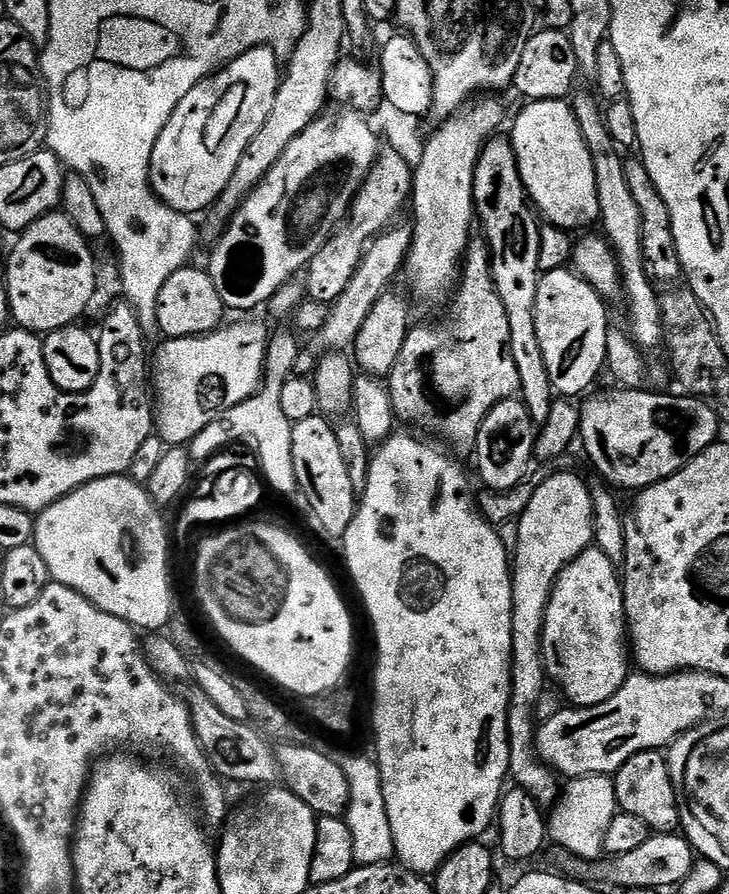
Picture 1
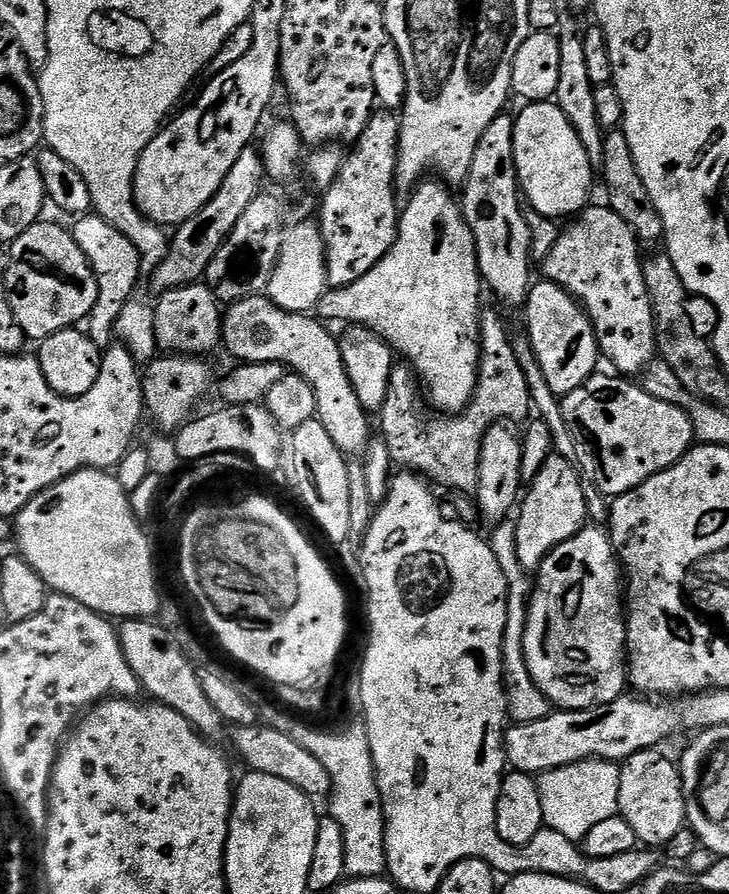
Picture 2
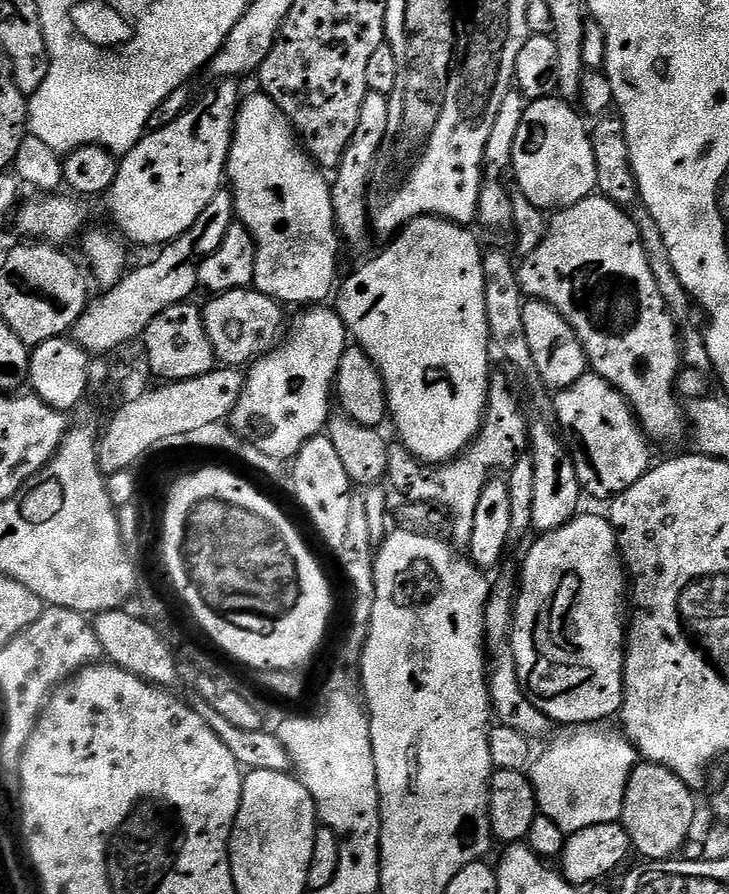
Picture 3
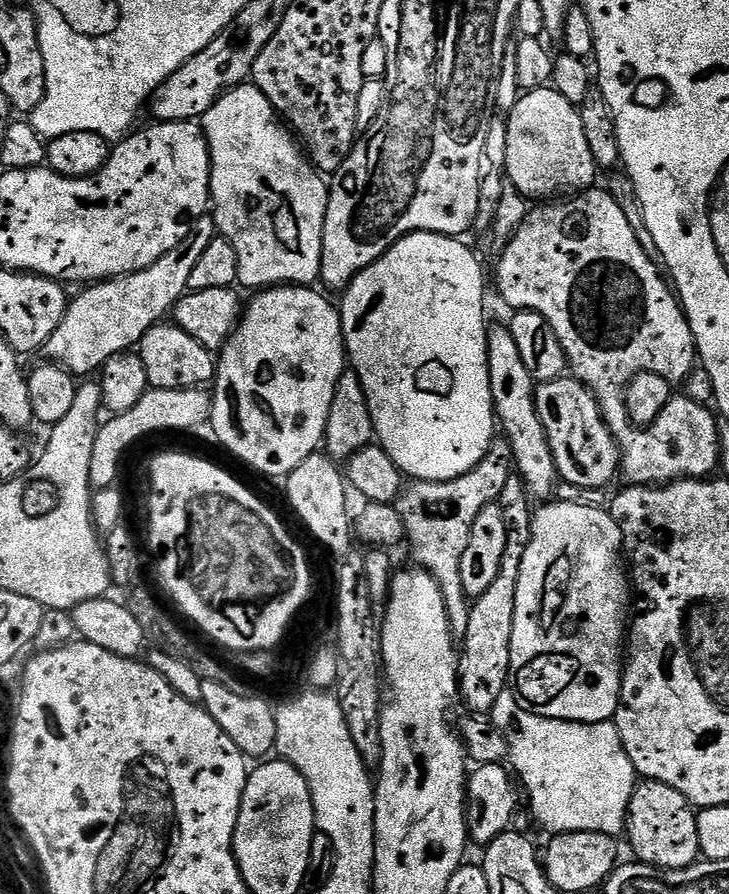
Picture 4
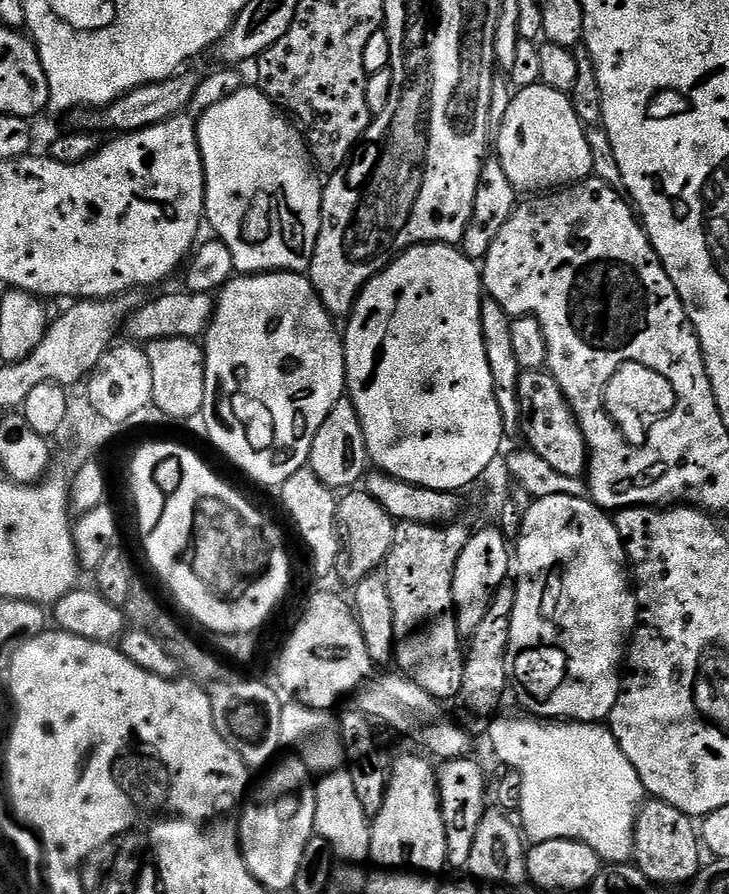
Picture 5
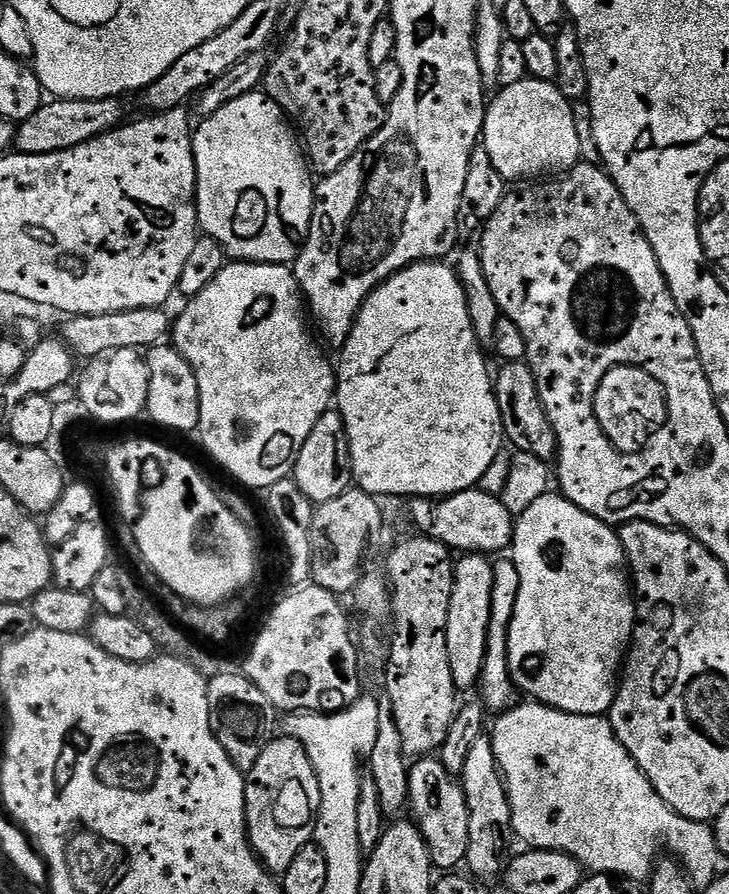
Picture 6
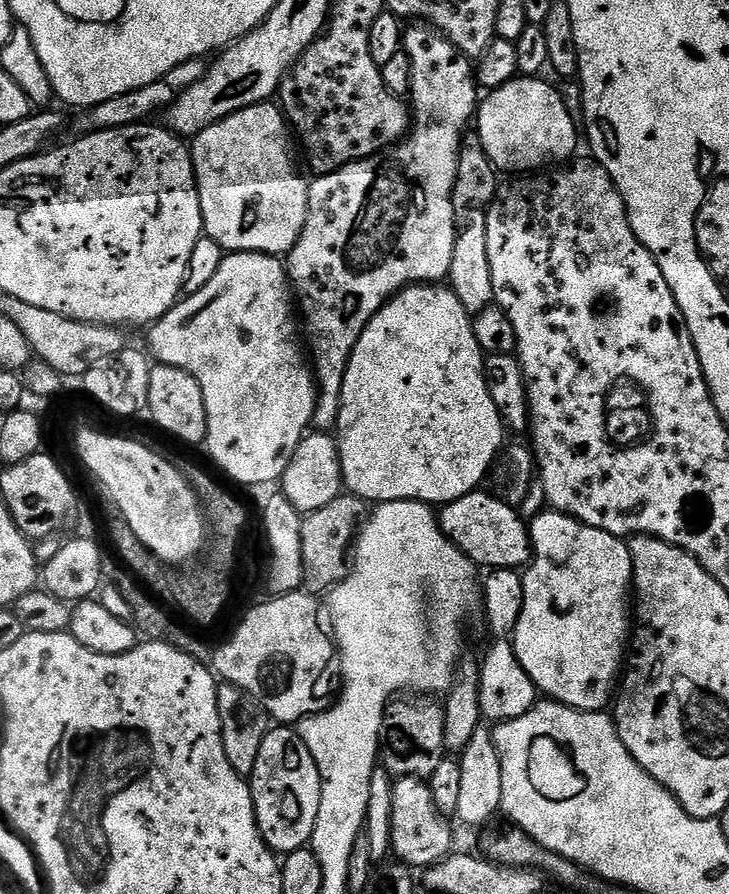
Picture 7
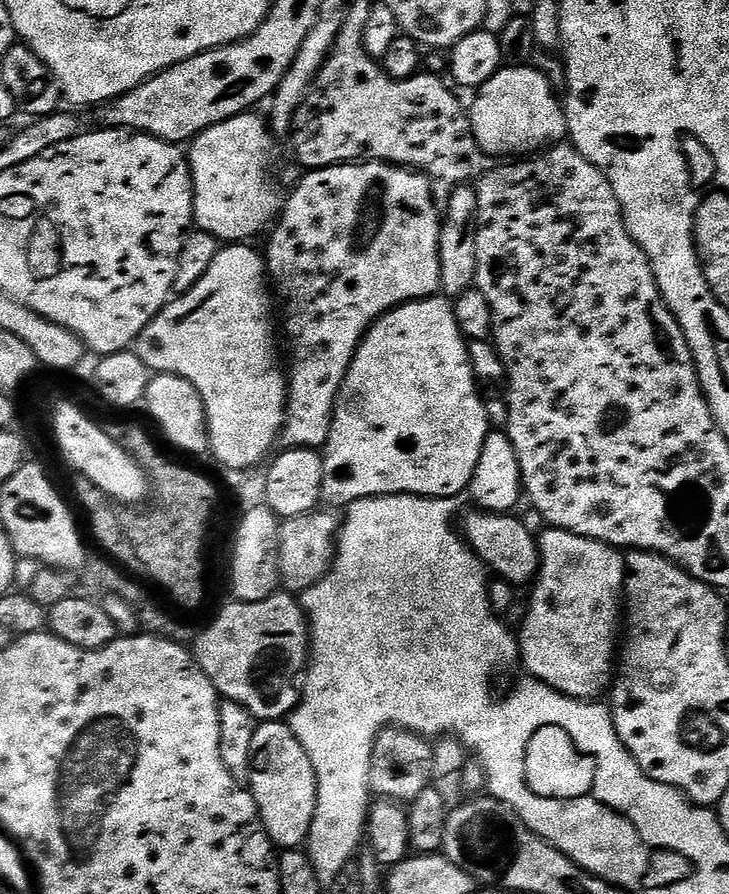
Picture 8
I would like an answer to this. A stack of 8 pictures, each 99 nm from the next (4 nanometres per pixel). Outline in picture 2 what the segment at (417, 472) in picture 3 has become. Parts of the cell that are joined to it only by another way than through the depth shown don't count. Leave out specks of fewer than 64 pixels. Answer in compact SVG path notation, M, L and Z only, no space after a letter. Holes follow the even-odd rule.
M485 311L481 315L480 375L476 377L476 393L468 407L455 414L437 414L429 410L412 369L393 367L390 386L386 389L386 402L378 413L378 432L389 445L395 446L397 465L425 472L434 483L444 488L475 493L482 458L482 438L486 438L488 427L497 422L527 421L532 408L529 387L518 364L513 341L512 336L508 337L508 328L498 313ZM396 443L400 445L396 446Z

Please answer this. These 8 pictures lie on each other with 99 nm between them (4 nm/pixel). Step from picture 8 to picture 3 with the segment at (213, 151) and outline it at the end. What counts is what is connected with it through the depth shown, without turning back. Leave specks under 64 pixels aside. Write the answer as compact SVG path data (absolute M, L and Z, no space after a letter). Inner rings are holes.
M255 94L256 96L245 95L239 108L236 109L236 124L232 127L232 145L230 146L230 154L228 155L228 167L226 169L226 180L230 185L232 193L232 201L236 207L235 219L244 225L245 230L252 236L252 241L256 244L256 254L254 256L254 278L251 283L257 292L266 294L270 299L279 302L281 305L300 304L296 306L320 306L325 303L324 300L328 295L333 295L334 289L337 287L336 280L336 259L340 256L340 248L342 249L342 237L336 231L336 215L334 214L334 206L332 205L332 190L330 180L317 165L311 156L302 147L301 141L296 135L296 129L292 127L292 123L286 118L286 114L280 109L272 99L263 94Z

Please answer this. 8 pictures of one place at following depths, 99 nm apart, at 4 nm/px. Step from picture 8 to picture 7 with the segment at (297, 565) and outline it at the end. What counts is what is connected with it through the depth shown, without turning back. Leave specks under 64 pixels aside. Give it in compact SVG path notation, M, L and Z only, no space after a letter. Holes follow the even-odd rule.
M341 494L322 510L307 513L302 519L303 587L309 593L327 594L348 575L350 553L358 536L358 529L366 516L366 504L358 496ZM365 508L365 512L364 512ZM321 592L321 593L320 593Z

